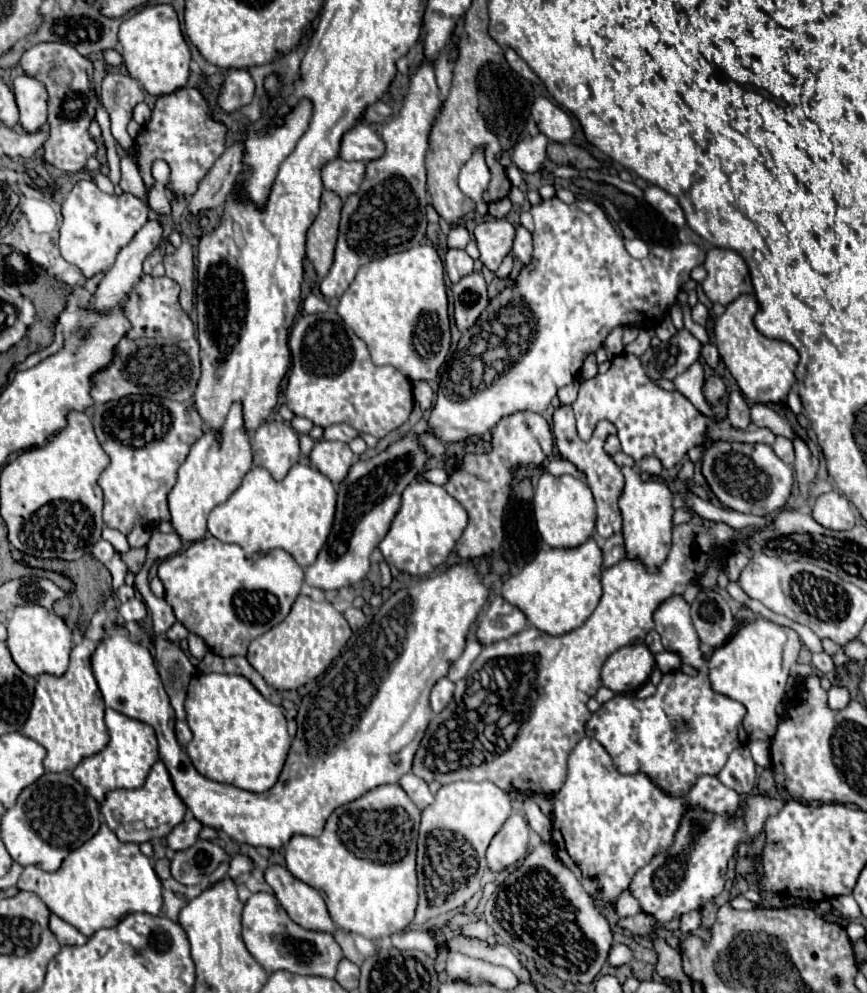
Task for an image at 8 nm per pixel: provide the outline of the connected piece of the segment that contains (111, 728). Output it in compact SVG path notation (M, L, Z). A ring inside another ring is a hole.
M106 708L106 714L104 714L104 722L108 726L108 732L110 732L110 742L106 744L106 748L94 756L88 756L84 758L76 770L72 772L72 776L90 792L90 796L94 796L98 802L104 800L106 792L110 790L116 790L116 788L140 788L152 768L152 764L160 758L158 754L158 742L156 742L156 734L154 734L154 728L140 722L140 720L134 720L134 718L128 718L112 708Z

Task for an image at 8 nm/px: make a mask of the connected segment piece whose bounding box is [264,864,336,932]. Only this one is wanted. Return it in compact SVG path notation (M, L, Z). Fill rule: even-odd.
M270 864L264 872L266 882L274 890L274 896L288 912L288 916L300 924L302 928L320 930L320 932L334 932L336 926L328 916L324 898L302 880L294 878L284 866Z

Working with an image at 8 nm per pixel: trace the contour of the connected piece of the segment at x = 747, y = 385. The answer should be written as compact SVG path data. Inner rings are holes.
M742 294L740 298L736 298L716 320L714 342L718 346L722 362L738 382L748 404L778 404L786 400L792 384L796 382L794 370L798 364L798 352L786 342L770 340L760 334L752 320L756 312L758 302L754 296Z

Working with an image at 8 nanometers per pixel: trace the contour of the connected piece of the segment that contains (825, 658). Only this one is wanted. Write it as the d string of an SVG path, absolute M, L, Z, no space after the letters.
M812 654L812 666L820 672L820 674L830 674L834 670L834 662L828 654Z

